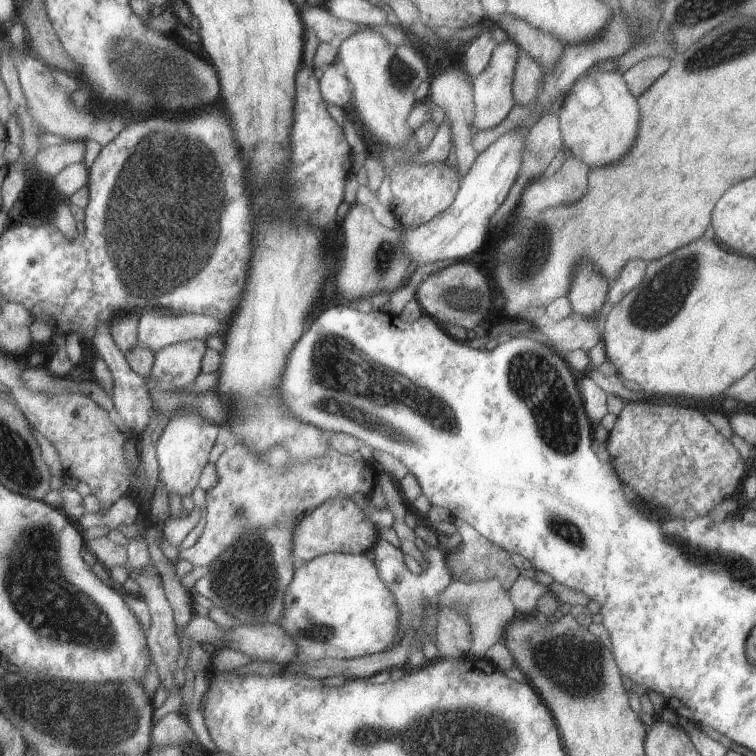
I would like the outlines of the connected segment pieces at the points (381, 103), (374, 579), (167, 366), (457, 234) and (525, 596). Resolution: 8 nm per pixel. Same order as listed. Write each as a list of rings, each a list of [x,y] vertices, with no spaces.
[[[360,28],[343,40],[336,58],[342,62],[346,78],[352,82],[351,104],[364,125],[364,132],[375,136],[382,148],[406,146],[414,129],[412,108],[418,103],[415,92],[422,81],[428,80],[425,57],[416,50],[414,43],[394,46],[380,32]]]
[[[326,553],[301,568],[295,568],[294,580],[284,592],[284,616],[279,624],[296,642],[298,654],[294,662],[310,662],[323,658],[353,659],[380,654],[394,648],[398,634],[398,606],[392,592],[382,582],[376,562],[365,554]]]
[[[202,339],[165,346],[155,354],[153,378],[172,388],[194,384],[202,371],[202,358],[207,349]]]
[[[514,130],[502,134],[502,137],[478,154],[470,172],[463,175],[456,198],[448,210],[416,228],[402,230],[402,242],[410,264],[415,262],[418,267],[434,262],[453,262],[454,258],[466,258],[468,254],[476,252],[486,242],[490,216],[502,206],[512,184],[516,182],[516,176],[520,174],[528,132]]]
[[[520,575],[508,591],[510,600],[519,614],[536,614],[538,599],[546,592],[551,592],[546,585]]]

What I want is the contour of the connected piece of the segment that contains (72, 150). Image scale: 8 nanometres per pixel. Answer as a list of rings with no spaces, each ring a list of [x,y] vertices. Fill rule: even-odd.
[[[65,141],[61,145],[42,147],[34,156],[36,168],[46,176],[56,176],[63,168],[74,163],[84,163],[85,141]]]

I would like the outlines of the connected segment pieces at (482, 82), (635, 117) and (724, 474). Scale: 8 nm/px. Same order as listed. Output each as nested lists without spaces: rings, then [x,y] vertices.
[[[506,40],[504,44],[496,44],[486,70],[482,70],[473,79],[475,130],[490,130],[490,128],[498,126],[516,105],[513,95],[513,78],[516,72],[518,56],[520,56],[519,47],[512,40]]]
[[[590,72],[577,78],[577,81],[569,88],[561,108],[558,110],[560,121],[560,132],[565,147],[571,151],[574,158],[582,160],[588,168],[608,166],[616,164],[624,158],[624,154],[632,148],[638,128],[640,128],[640,112],[637,98],[630,92],[628,85],[624,82],[622,75],[618,72]]]
[[[651,398],[625,403],[620,415],[616,416],[614,428],[608,431],[606,444],[610,462],[618,478],[632,487],[637,496],[636,502],[647,502],[656,508],[668,508],[670,516],[692,520],[696,516],[708,514],[712,506],[720,504],[726,496],[732,496],[741,488],[746,470],[738,448],[716,430],[709,418],[706,418],[705,411],[697,405]]]

